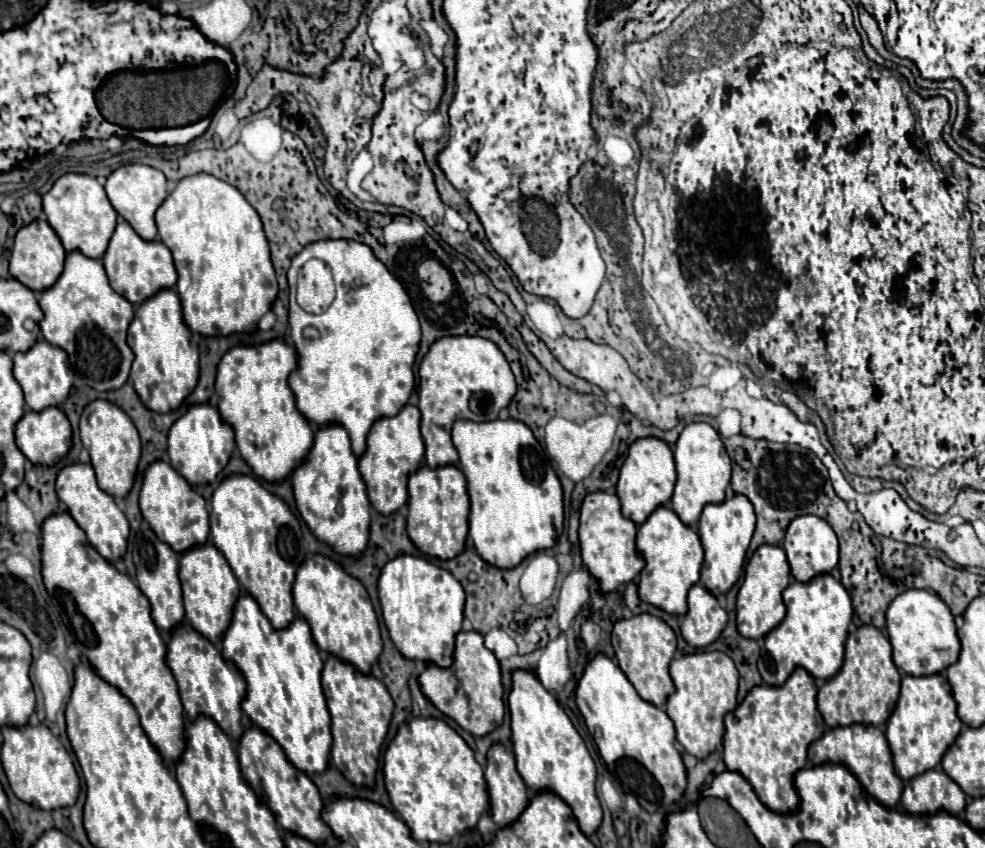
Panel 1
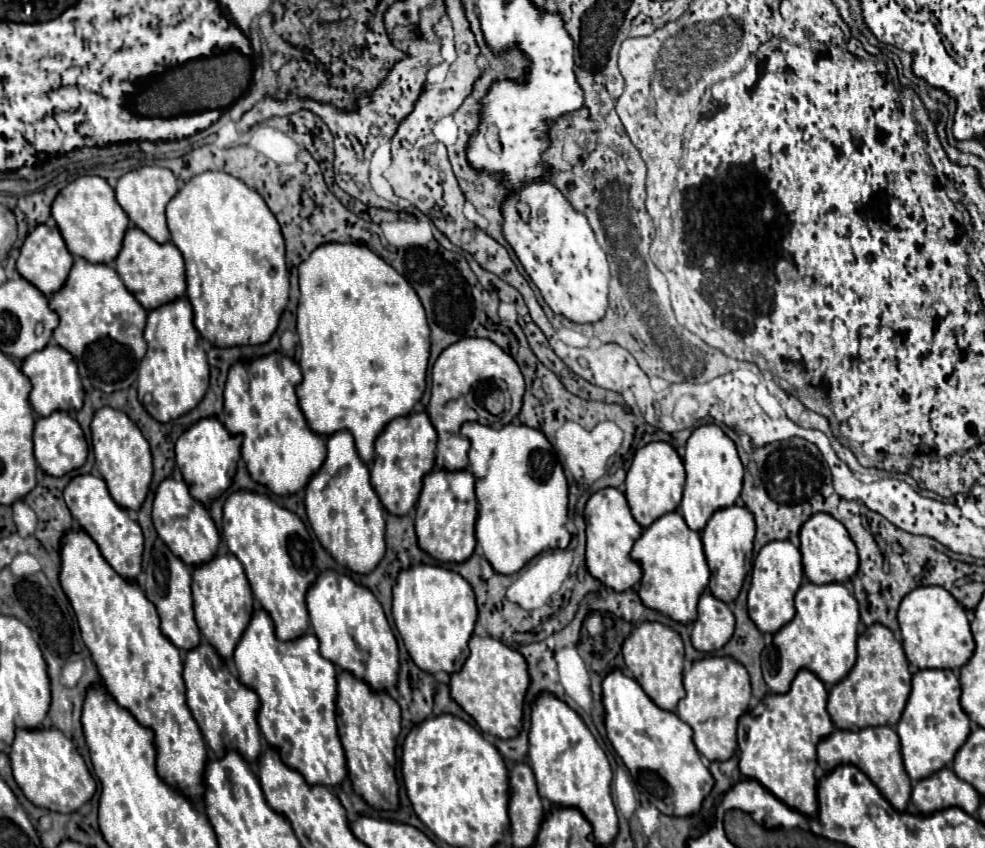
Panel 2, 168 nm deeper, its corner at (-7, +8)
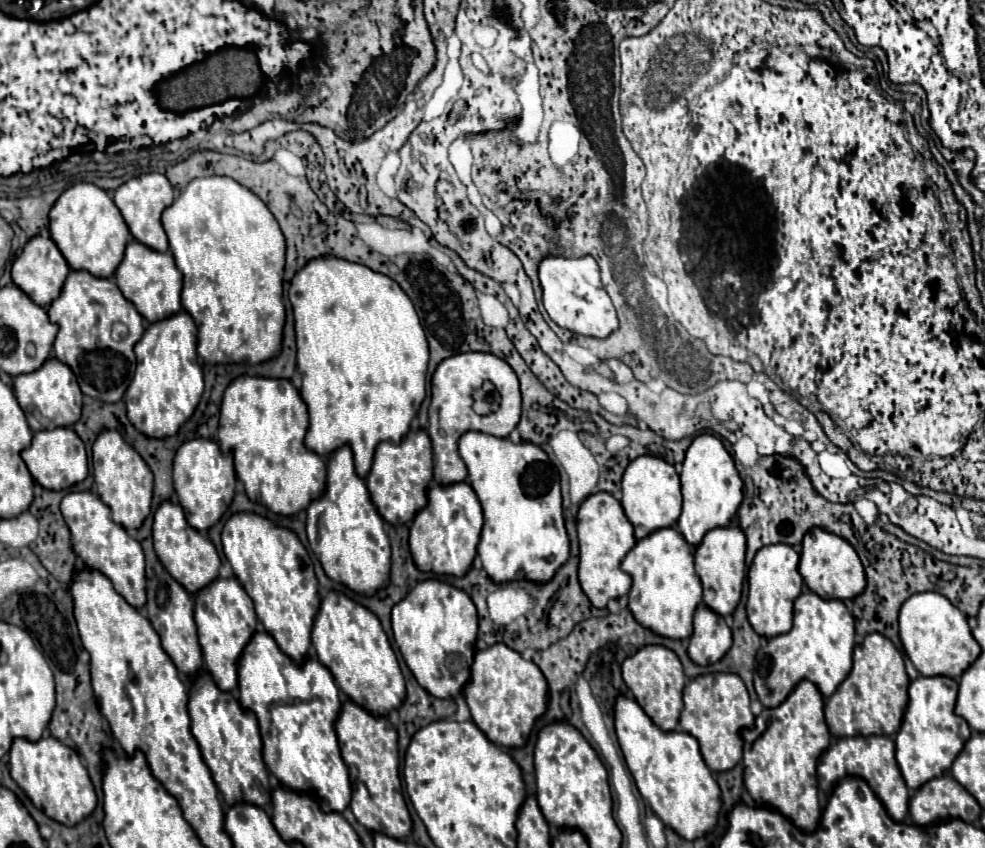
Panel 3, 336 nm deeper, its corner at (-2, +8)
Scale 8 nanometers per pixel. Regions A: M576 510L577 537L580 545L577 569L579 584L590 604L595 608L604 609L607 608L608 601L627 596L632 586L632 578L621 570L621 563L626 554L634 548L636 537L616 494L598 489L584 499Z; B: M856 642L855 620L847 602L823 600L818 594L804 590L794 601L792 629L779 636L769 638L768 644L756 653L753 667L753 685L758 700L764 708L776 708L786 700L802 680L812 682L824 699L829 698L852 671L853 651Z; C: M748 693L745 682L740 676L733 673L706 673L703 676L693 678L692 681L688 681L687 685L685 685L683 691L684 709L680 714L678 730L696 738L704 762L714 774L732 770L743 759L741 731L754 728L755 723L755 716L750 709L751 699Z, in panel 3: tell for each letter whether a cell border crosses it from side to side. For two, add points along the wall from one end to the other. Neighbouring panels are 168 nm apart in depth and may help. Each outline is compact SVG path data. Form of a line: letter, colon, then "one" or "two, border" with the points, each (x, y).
A: one
B: one
C: one

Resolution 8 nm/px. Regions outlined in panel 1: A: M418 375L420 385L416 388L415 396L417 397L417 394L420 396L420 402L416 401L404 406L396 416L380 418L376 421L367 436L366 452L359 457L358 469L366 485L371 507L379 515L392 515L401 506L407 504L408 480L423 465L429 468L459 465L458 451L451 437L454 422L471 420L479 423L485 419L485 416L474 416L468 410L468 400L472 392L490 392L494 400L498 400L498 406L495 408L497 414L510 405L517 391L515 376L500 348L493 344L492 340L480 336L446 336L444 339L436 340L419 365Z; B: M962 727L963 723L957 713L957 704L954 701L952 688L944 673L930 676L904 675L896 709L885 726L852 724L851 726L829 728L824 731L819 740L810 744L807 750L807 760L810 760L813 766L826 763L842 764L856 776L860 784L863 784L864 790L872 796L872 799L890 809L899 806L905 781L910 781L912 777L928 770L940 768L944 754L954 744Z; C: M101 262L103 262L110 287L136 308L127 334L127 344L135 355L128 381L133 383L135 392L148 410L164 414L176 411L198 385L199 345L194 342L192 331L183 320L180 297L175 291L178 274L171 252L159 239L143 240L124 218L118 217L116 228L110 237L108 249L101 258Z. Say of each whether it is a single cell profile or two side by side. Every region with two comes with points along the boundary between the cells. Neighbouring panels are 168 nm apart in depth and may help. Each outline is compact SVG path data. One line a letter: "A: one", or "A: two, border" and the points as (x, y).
A: two, border (415, 403), (420, 413), (420, 435), (423, 439), (425, 464)
B: two, border (884, 726), (884, 734), (891, 751), (893, 770), (903, 782)
C: two, border (174, 289), (161, 288), (135, 307)

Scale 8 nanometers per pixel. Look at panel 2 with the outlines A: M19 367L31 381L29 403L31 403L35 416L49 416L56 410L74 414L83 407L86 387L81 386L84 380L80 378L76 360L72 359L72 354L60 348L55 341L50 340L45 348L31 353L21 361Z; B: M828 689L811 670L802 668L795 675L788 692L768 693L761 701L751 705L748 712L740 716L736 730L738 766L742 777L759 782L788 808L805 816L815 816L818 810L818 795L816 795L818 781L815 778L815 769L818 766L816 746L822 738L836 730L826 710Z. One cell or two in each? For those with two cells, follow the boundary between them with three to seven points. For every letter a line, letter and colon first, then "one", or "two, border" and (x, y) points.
A: one
B: one

